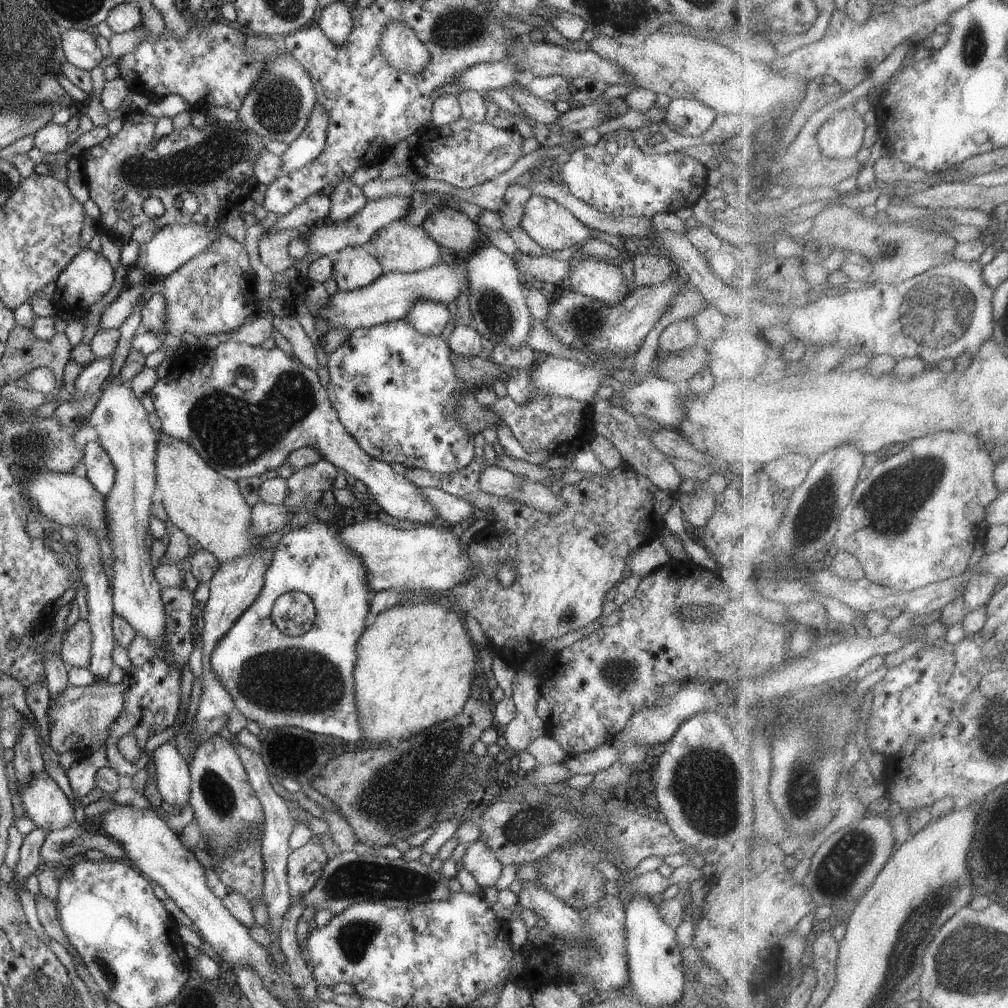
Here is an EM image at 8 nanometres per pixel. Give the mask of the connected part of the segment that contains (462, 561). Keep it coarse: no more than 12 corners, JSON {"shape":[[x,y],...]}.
{"shape":[[374,513],[337,536],[374,593],[447,590],[473,565],[446,525]]}

